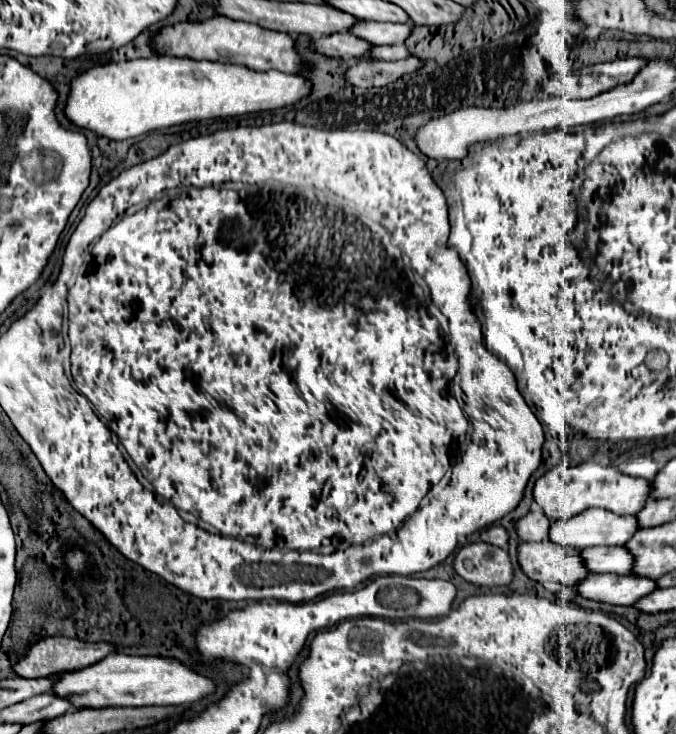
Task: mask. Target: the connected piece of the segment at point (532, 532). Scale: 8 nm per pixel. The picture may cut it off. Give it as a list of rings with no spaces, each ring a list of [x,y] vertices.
[[[536,504],[530,506],[530,512],[518,520],[518,536],[524,542],[542,542],[548,538],[548,530],[552,526],[552,520],[538,508]]]

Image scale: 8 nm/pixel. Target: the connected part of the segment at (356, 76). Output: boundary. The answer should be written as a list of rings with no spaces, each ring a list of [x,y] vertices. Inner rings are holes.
[[[410,56],[406,60],[398,60],[398,62],[382,62],[382,60],[360,60],[358,64],[354,64],[346,78],[352,86],[362,86],[362,88],[370,88],[370,86],[384,86],[394,82],[396,78],[400,78],[402,74],[410,74],[416,72],[420,68],[420,60]]]

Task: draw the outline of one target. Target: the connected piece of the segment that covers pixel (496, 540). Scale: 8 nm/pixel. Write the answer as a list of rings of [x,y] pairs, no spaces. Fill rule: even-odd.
[[[492,526],[482,532],[480,540],[494,544],[494,546],[500,546],[500,548],[508,548],[508,530],[502,526]]]

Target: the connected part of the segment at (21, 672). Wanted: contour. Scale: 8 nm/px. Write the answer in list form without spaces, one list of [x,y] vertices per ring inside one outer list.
[[[52,636],[52,638],[42,638],[38,644],[34,644],[28,654],[14,666],[16,674],[22,678],[40,678],[56,672],[68,672],[68,670],[80,670],[84,666],[96,664],[108,654],[116,652],[116,644],[110,642],[100,642],[100,644],[90,644],[90,642],[80,642],[72,638],[62,638],[62,636]]]

